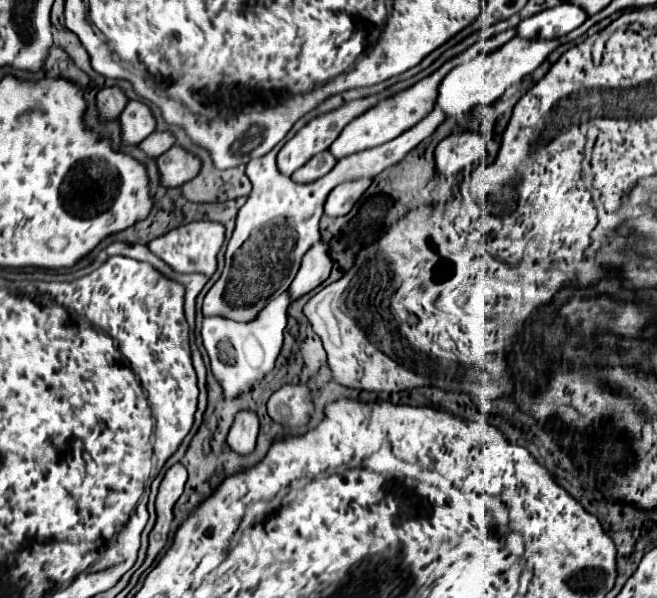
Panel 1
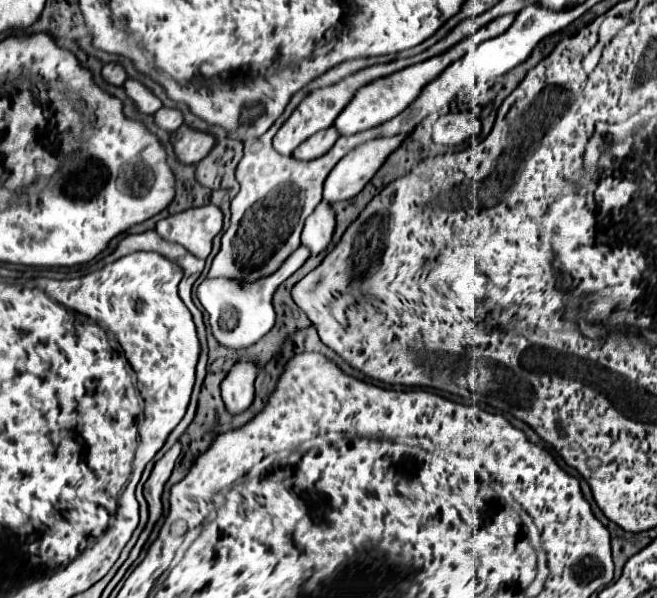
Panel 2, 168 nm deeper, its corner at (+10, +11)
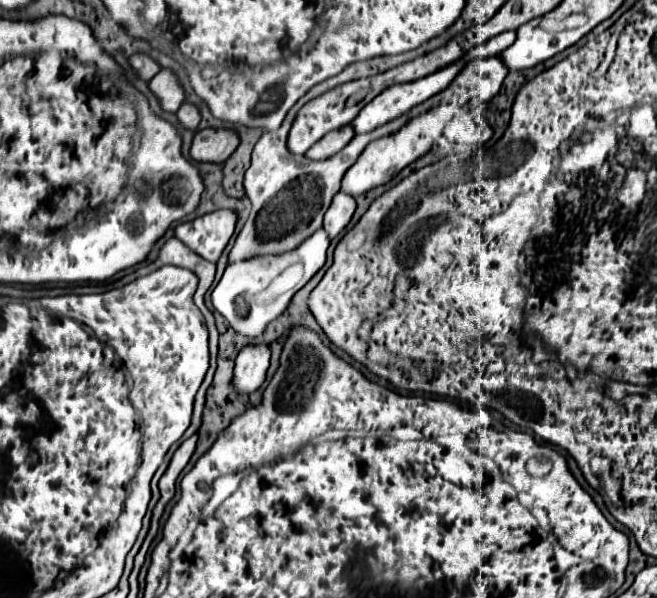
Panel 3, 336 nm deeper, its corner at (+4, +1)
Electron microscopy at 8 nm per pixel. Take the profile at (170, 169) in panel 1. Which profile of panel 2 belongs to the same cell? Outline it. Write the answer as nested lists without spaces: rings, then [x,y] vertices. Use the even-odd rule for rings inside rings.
[[[182,124],[172,134],[170,140],[174,144],[174,152],[176,152],[178,160],[184,164],[198,164],[210,152],[210,148],[216,144],[216,138],[212,134],[194,130],[186,124]]]

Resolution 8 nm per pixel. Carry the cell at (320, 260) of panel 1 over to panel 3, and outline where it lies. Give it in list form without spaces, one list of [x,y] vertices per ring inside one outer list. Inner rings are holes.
[[[338,192],[334,196],[334,202],[330,204],[330,208],[328,208],[326,216],[324,216],[324,230],[326,230],[330,240],[334,236],[338,236],[348,226],[354,210],[356,210],[354,198],[350,198],[348,194],[342,194],[342,192]]]

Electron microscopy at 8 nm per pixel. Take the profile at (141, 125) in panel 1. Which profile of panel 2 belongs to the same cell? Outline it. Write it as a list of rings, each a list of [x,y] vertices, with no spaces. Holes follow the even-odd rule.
[[[126,80],[124,82],[124,88],[126,88],[126,92],[128,92],[128,96],[136,102],[136,106],[138,106],[138,110],[142,112],[142,114],[154,114],[156,110],[160,110],[162,108],[162,102],[160,102],[160,98],[156,98],[154,96],[154,92],[152,90],[148,90],[142,82],[138,82],[138,80]]]

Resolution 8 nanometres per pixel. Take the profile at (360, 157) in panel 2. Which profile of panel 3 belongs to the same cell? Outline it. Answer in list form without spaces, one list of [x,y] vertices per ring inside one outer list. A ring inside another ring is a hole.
[[[446,104],[436,106],[434,110],[430,110],[430,114],[422,114],[422,118],[416,118],[414,122],[410,122],[410,126],[404,126],[402,130],[398,130],[398,134],[390,134],[386,138],[370,142],[370,146],[366,146],[366,150],[360,154],[358,162],[354,166],[350,166],[350,170],[344,174],[342,192],[358,198],[372,188],[390,182],[404,166],[412,164],[414,160],[418,160],[420,156],[424,156],[430,150],[434,140],[442,134],[444,126],[452,120],[454,112],[456,112],[454,106],[446,106]]]

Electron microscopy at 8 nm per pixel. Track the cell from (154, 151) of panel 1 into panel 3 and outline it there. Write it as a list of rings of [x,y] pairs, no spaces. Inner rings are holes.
[[[182,104],[180,110],[176,112],[180,124],[188,130],[196,130],[198,128],[198,122],[200,122],[200,114],[198,114],[198,108],[192,106],[192,104]]]

